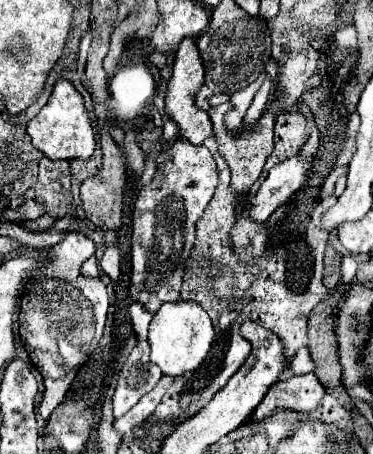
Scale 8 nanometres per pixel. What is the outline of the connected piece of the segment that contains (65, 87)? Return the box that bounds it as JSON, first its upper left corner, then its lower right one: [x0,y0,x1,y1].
[28,80,96,160]

